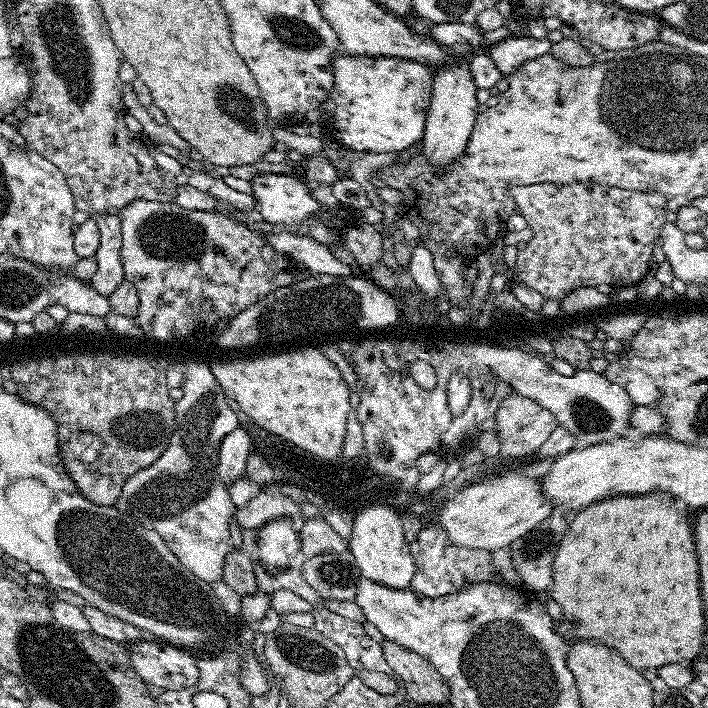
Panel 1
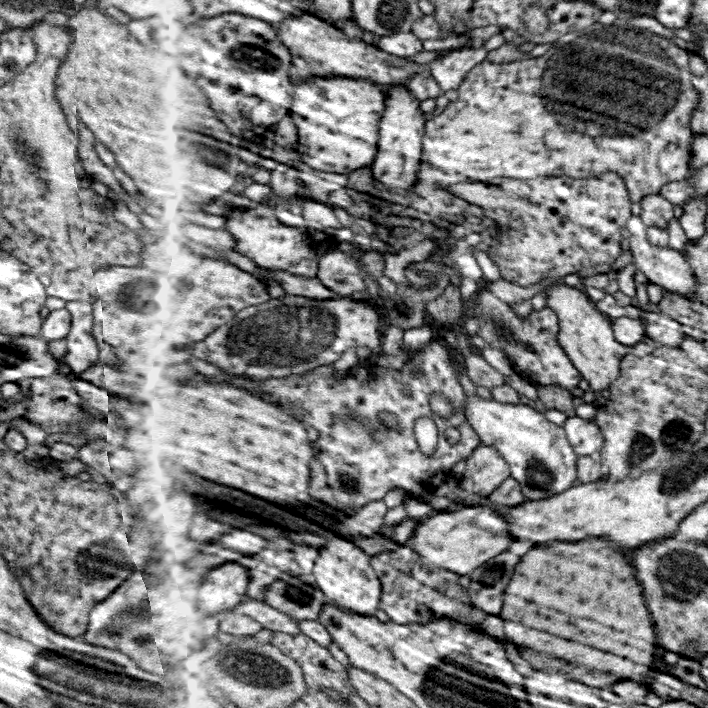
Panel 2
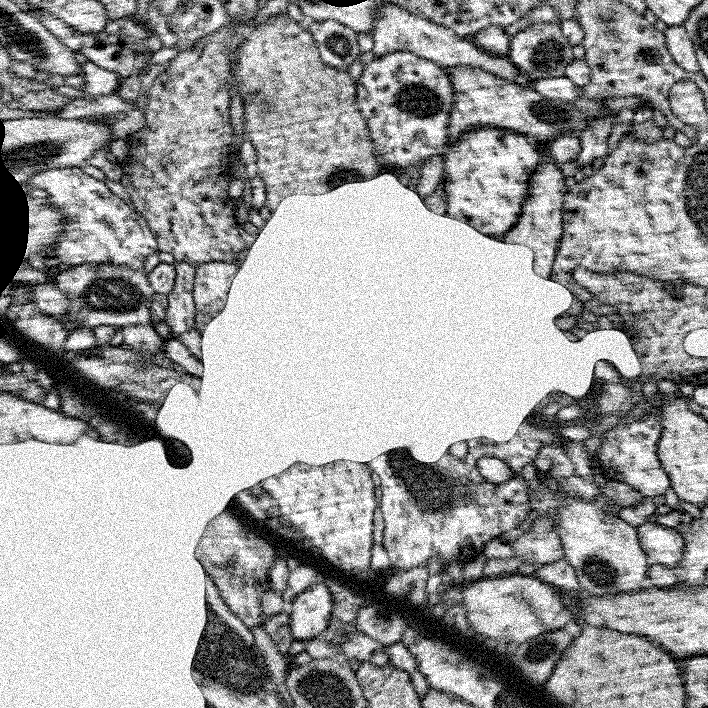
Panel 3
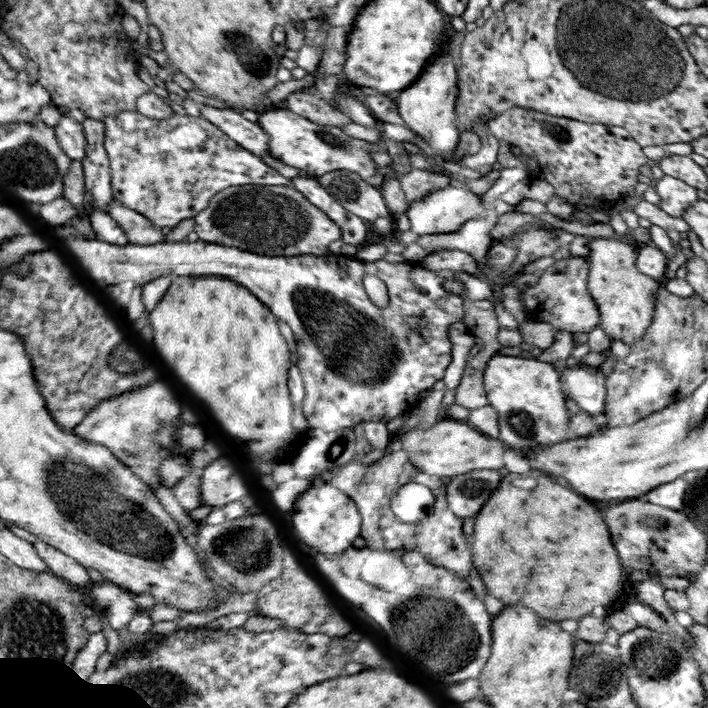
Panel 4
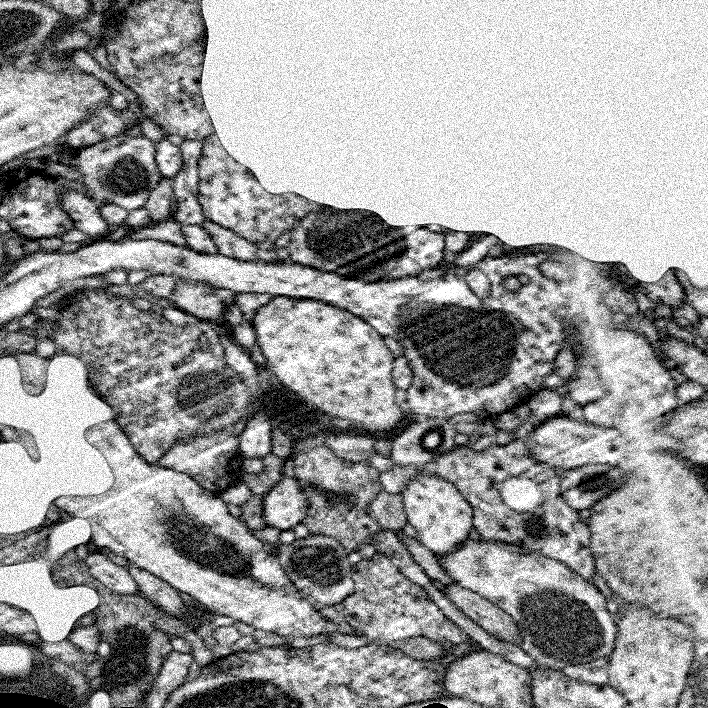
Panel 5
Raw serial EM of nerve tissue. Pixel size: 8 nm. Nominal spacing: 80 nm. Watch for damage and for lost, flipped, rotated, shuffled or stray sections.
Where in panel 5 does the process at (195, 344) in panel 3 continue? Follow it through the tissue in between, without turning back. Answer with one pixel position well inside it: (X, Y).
(231, 245)

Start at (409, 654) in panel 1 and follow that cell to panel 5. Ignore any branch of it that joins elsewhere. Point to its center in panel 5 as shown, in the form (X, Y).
(492, 619)

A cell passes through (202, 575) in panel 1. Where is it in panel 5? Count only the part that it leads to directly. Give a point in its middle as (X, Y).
(215, 460)

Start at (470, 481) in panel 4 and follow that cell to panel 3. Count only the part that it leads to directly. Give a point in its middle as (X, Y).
(535, 659)

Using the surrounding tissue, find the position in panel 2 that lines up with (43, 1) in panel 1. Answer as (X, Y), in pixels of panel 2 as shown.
(0, 105)

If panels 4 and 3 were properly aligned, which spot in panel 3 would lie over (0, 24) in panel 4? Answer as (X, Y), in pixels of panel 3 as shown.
(120, 180)

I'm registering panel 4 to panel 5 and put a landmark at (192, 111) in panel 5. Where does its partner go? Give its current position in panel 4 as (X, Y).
(96, 87)

